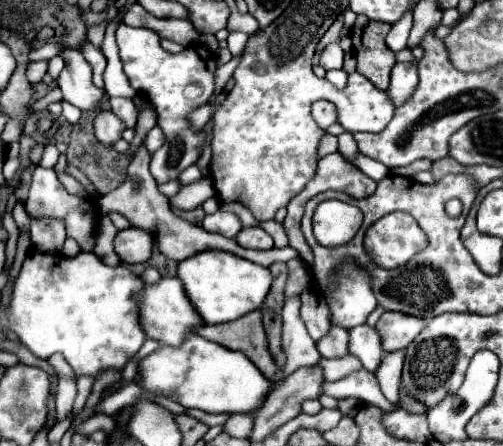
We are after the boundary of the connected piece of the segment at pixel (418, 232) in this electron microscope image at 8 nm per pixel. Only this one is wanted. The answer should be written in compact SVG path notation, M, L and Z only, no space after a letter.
M402 211L392 212L374 222L364 238L366 252L382 268L400 268L426 248L426 234L414 218Z

